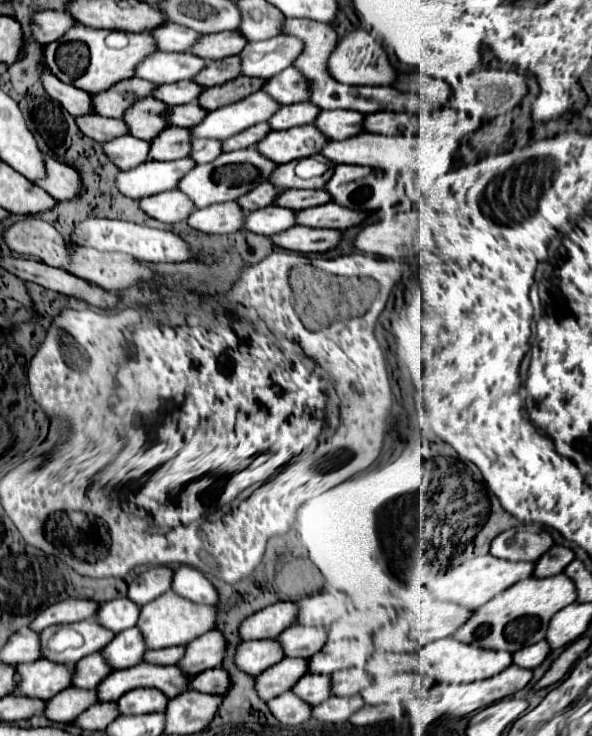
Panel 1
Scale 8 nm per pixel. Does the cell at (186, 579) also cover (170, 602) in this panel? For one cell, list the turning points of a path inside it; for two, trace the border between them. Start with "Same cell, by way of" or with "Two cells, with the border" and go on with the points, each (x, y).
Two cells, with the border (171, 589), (174, 592), (177, 592), (180, 596), (182, 596), (182, 598), (194, 601), (196, 604), (217, 605)

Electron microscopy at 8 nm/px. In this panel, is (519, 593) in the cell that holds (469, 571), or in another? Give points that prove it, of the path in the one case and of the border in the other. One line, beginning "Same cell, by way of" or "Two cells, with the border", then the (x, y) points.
Two cells, with the border (473, 609), (481, 608), (484, 604), (490, 603), (490, 600), (501, 595), (510, 586), (520, 583), (526, 578), (531, 578), (533, 575)

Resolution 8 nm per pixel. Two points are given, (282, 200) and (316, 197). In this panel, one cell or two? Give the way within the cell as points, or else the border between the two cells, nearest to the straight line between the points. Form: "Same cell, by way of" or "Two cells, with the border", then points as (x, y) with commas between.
Same cell, by way of (307, 202)

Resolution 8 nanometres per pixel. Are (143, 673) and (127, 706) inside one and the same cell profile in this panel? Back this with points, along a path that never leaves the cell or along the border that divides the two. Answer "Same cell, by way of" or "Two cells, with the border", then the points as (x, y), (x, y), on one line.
Two cells, with the border (117, 701), (126, 692), (134, 690), (134, 688), (159, 688), (169, 699)

